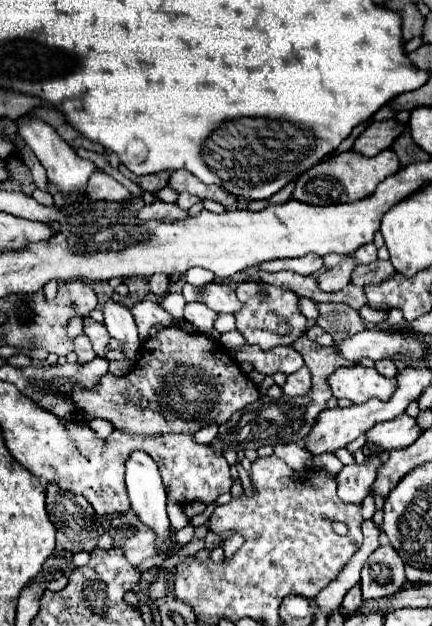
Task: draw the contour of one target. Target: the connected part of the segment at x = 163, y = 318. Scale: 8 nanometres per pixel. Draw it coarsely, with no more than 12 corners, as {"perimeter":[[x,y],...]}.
{"perimeter":[[139,301],[133,317],[139,339],[149,339],[153,325],[183,325],[169,315],[161,303]]}

